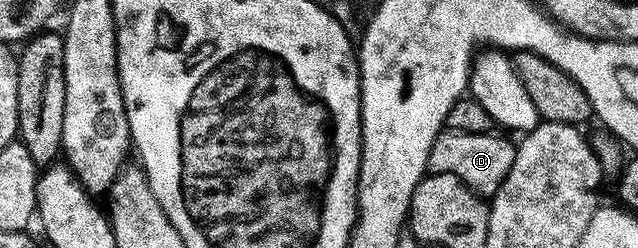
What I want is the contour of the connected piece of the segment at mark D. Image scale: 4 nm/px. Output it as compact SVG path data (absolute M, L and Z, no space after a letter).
M451 130L445 131L434 142L428 159L428 172L433 176L450 174L457 176L468 188L471 188L481 198L491 198L502 190L510 170L514 170L514 158L517 145L511 144L508 139L500 134L487 136L475 136L474 134L462 134Z

